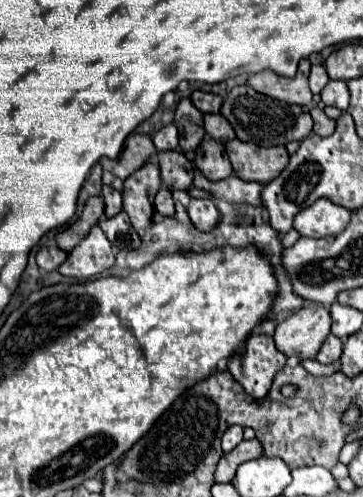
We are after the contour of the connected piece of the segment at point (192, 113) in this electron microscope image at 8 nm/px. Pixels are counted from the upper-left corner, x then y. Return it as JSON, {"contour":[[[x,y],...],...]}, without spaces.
{"contour":[[[183,98],[177,104],[175,126],[181,134],[179,144],[181,144],[183,154],[195,152],[205,138],[205,128],[203,128],[203,114],[193,106],[193,102],[189,98]]]}

